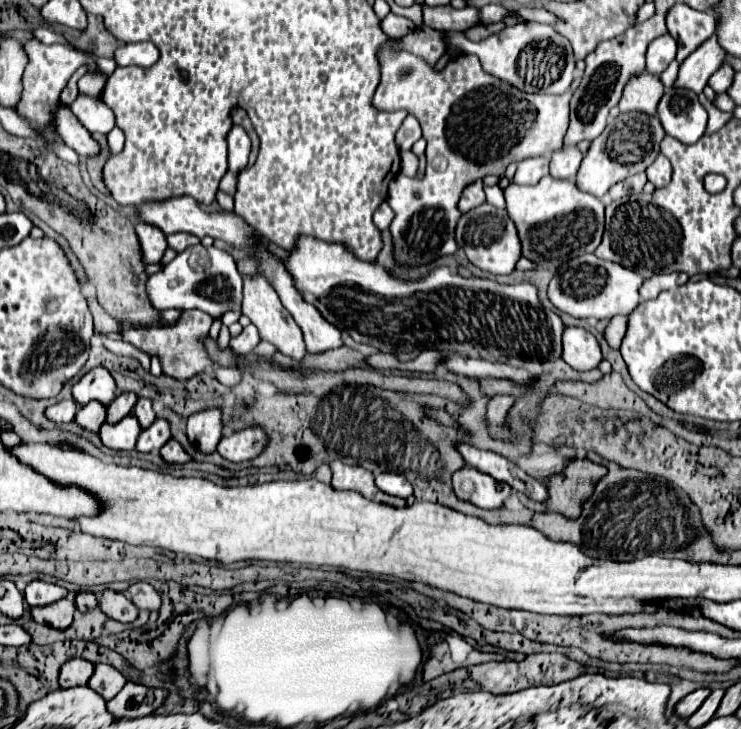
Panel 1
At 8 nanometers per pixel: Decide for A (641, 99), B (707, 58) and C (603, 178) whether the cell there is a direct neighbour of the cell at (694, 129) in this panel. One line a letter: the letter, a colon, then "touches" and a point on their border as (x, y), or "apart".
A: touches (659, 101)
B: touches (687, 88)
C: touches (661, 124)

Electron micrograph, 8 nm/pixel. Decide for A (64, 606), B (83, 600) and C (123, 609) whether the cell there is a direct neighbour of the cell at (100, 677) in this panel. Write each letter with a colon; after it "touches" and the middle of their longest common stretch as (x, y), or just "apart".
A: apart
B: apart
C: apart

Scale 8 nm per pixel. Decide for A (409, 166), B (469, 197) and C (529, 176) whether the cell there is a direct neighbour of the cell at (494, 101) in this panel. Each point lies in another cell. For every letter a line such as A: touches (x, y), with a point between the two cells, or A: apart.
A: touches (406, 175)
B: touches (462, 192)
C: touches (532, 156)

